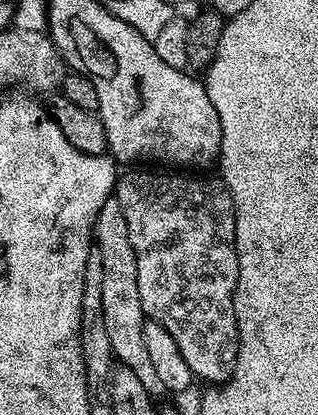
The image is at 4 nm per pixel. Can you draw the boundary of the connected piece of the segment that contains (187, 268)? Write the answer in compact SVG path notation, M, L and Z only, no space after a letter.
M136 167L133 173L119 174L114 190L114 196L118 203L122 203L122 215L126 215L126 227L130 227L130 243L134 247L134 255L138 263L138 295L142 295L142 307L145 314L151 320L157 321L170 335L174 335L174 343L178 343L178 351L182 351L182 359L190 367L193 378L208 383L223 383L232 375L232 369L236 366L238 355L238 319L234 315L234 291L238 279L238 255L236 254L236 216L232 206L232 196L223 180L215 176L196 175L200 177L187 177L184 171L157 171L152 167Z

